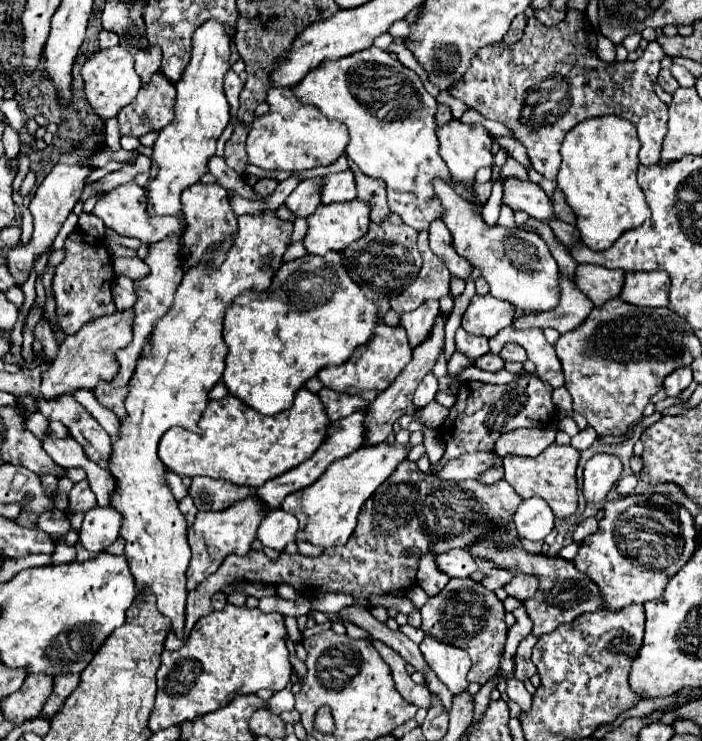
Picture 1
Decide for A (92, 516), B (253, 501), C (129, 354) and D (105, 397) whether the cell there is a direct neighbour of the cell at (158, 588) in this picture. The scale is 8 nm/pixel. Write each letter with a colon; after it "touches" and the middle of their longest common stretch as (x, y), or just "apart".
A: touches (122, 517)
B: touches (190, 557)
C: touches (170, 306)
D: touches (124, 404)

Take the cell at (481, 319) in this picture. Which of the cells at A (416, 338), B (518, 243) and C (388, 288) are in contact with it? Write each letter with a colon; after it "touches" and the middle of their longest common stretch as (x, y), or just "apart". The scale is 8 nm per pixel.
A: apart
B: touches (504, 300)
C: apart

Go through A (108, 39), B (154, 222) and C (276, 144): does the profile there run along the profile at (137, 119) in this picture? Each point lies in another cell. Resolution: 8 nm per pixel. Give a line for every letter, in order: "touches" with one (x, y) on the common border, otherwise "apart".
A: apart
B: apart
C: apart

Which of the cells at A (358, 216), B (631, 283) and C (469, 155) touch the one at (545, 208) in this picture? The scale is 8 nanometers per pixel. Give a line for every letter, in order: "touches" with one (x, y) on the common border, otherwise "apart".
A: apart
B: apart
C: apart

